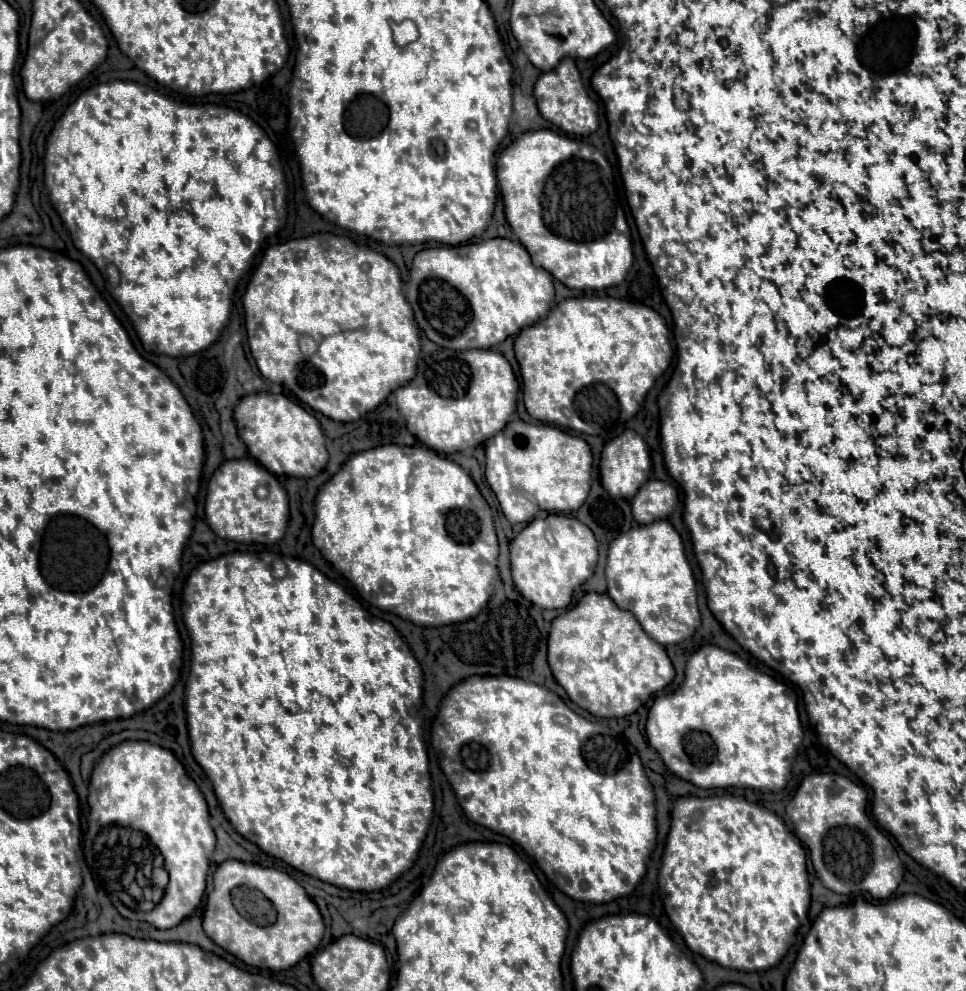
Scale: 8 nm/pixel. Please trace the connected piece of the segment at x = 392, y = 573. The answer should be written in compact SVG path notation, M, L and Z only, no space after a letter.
M385 444L385 446L377 446L373 450L365 450L365 452L351 456L341 466L341 470L319 490L319 494L315 498L315 522L311 528L311 536L313 536L313 544L319 548L321 556L325 560L329 560L357 588L359 596L365 602L369 602L371 606L375 606L379 610L393 612L399 618L409 620L409 622L423 626L423 628L449 626L449 624L457 624L457 622L465 622L465 620L475 618L481 612L481 608L489 602L489 596L493 592L493 576L497 574L499 544L497 544L497 534L493 528L491 510L467 470L463 470L450 458L441 456L425 446Z

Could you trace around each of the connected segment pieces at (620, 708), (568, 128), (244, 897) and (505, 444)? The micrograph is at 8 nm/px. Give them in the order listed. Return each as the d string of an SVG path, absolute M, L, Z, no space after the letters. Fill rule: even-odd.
M587 594L573 610L557 616L549 632L549 666L567 696L597 718L621 718L633 714L651 694L663 690L675 676L673 664L655 640L651 640L629 612L621 612L607 594Z
M561 60L561 64L557 68L541 74L541 78L535 84L535 100L537 100L541 116L567 134L587 136L587 134L593 134L599 126L597 106L587 96L583 82L581 82L581 76L579 76L579 70L573 60Z
M225 860L213 876L213 884L215 888L205 906L203 930L217 946L241 962L261 970L287 970L315 952L323 940L325 924L319 908L289 874L239 860Z
M511 420L503 432L485 442L485 462L485 478L511 524L533 520L537 510L573 512L589 494L593 458L587 442L549 424Z

